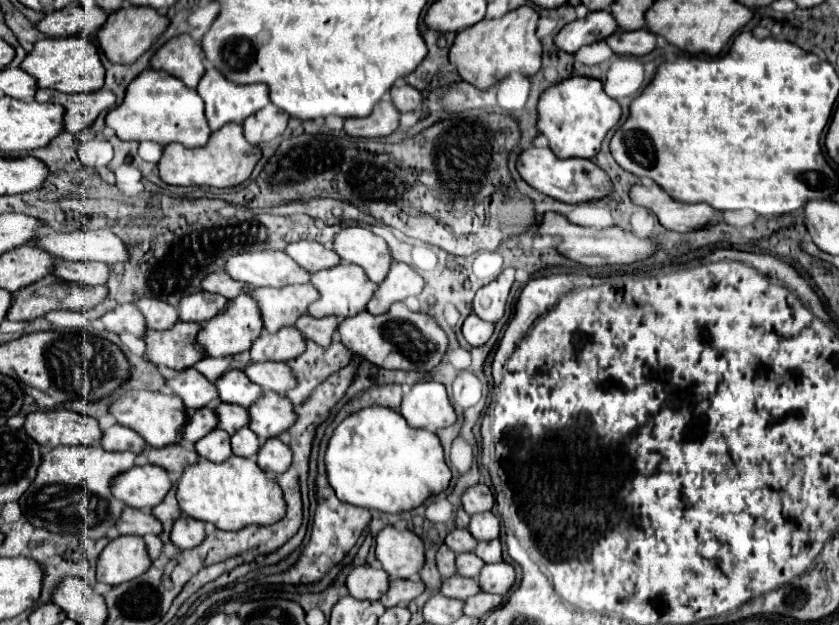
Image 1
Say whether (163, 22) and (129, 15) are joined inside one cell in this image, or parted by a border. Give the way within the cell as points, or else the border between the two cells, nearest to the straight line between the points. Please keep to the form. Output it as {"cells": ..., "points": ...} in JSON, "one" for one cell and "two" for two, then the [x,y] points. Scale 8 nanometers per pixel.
{"cells":"one","points":[[146,16]]}

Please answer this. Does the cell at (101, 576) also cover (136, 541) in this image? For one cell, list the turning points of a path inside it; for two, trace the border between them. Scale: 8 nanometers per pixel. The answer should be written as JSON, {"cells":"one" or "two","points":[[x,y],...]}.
{"cells":"one","points":[[107,563]]}

